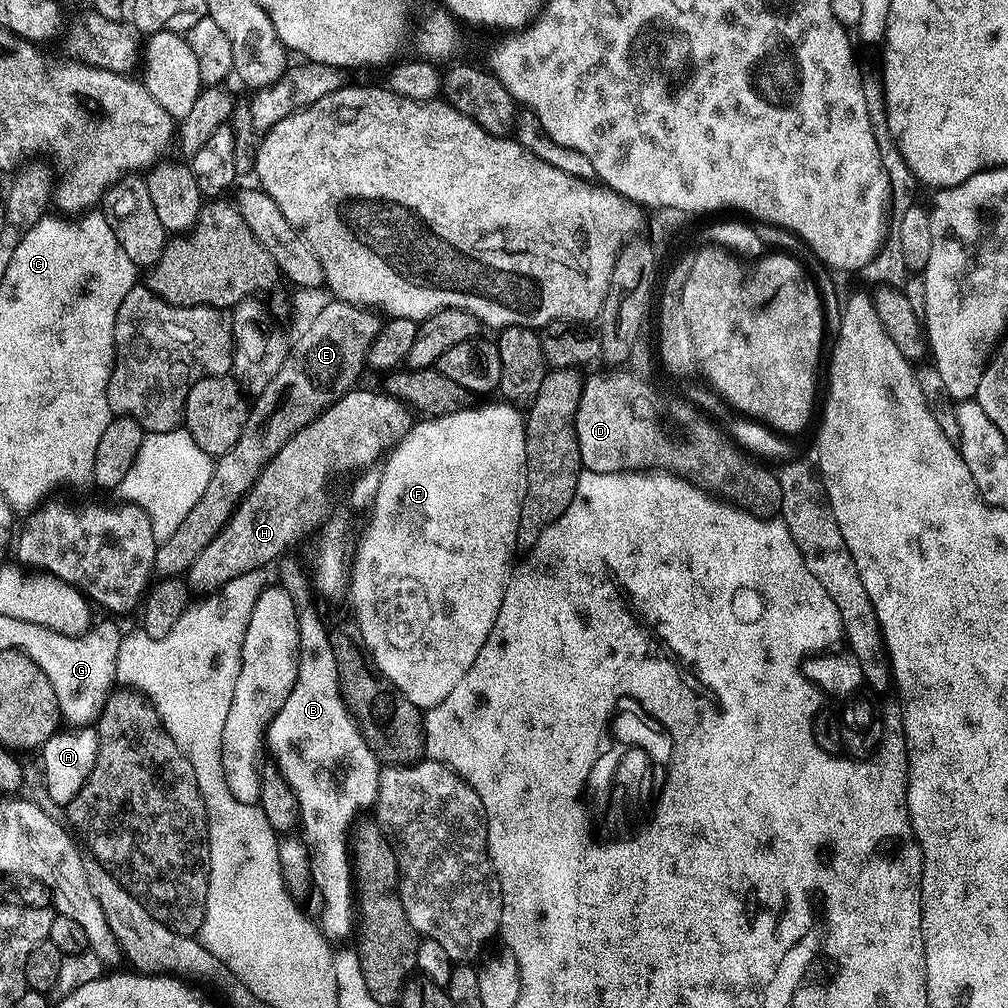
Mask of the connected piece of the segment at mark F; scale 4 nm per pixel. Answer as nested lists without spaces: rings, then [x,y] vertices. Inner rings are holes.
[[[508,402],[499,403],[500,404],[484,404],[481,408],[469,406],[463,408],[461,412],[446,414],[445,416],[438,416],[435,418],[424,418],[413,425],[411,431],[400,440],[399,444],[396,445],[383,461],[382,467],[380,468],[381,482],[378,486],[377,497],[370,509],[372,521],[369,522],[368,529],[364,532],[364,537],[362,535],[359,537],[355,556],[352,560],[350,597],[352,596],[352,608],[356,611],[356,613],[354,613],[354,619],[356,625],[362,630],[362,638],[366,638],[368,652],[372,655],[372,660],[378,666],[378,670],[382,670],[382,674],[386,679],[389,680],[414,707],[421,710],[427,710],[434,706],[438,706],[438,702],[442,702],[442,698],[447,698],[450,694],[450,690],[454,690],[454,686],[458,686],[458,682],[462,682],[462,678],[466,678],[466,670],[470,670],[470,666],[474,666],[474,658],[478,658],[478,650],[482,650],[482,645],[485,644],[486,638],[490,638],[490,630],[494,630],[494,621],[498,619],[498,610],[502,607],[504,591],[506,590],[506,586],[508,585],[514,567],[514,559],[512,560],[512,555],[517,555],[518,552],[516,547],[516,539],[518,538],[518,518],[522,514],[522,502],[524,501],[524,495],[526,494],[526,470],[528,469],[526,466],[526,434],[524,433],[525,417],[522,415],[519,407],[513,406]]]

